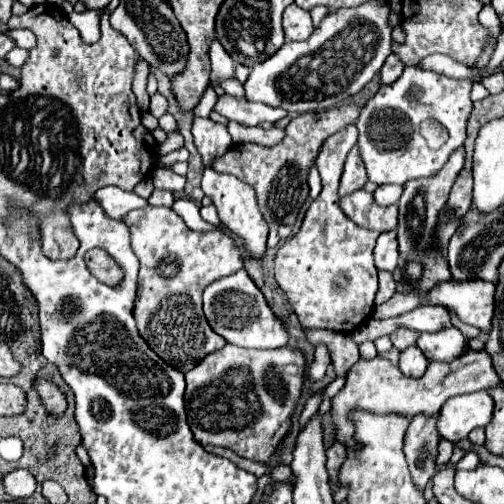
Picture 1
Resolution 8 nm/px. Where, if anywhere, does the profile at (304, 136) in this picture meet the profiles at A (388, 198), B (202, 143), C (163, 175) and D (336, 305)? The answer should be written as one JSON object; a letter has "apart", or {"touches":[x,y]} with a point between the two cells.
{"A":"apart","B":{"touches":[220,155]},"C":"apart","D":{"touches":[330,136]}}

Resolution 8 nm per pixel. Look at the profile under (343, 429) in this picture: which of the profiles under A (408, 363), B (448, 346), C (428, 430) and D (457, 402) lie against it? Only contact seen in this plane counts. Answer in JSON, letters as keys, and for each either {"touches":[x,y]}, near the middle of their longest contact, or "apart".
{"A":{"touches":[412,376]},"B":{"touches":[451,360]},"C":{"touches":[425,415]},"D":{"touches":[461,394]}}

